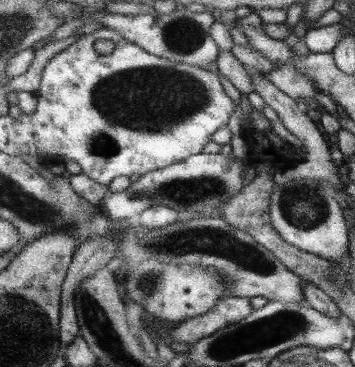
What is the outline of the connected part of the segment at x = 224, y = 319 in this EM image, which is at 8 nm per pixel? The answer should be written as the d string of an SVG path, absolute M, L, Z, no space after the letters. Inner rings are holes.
M226 296L220 299L213 309L202 315L186 318L177 327L171 329L173 342L192 343L216 333L222 327L242 321L252 313L250 298Z

